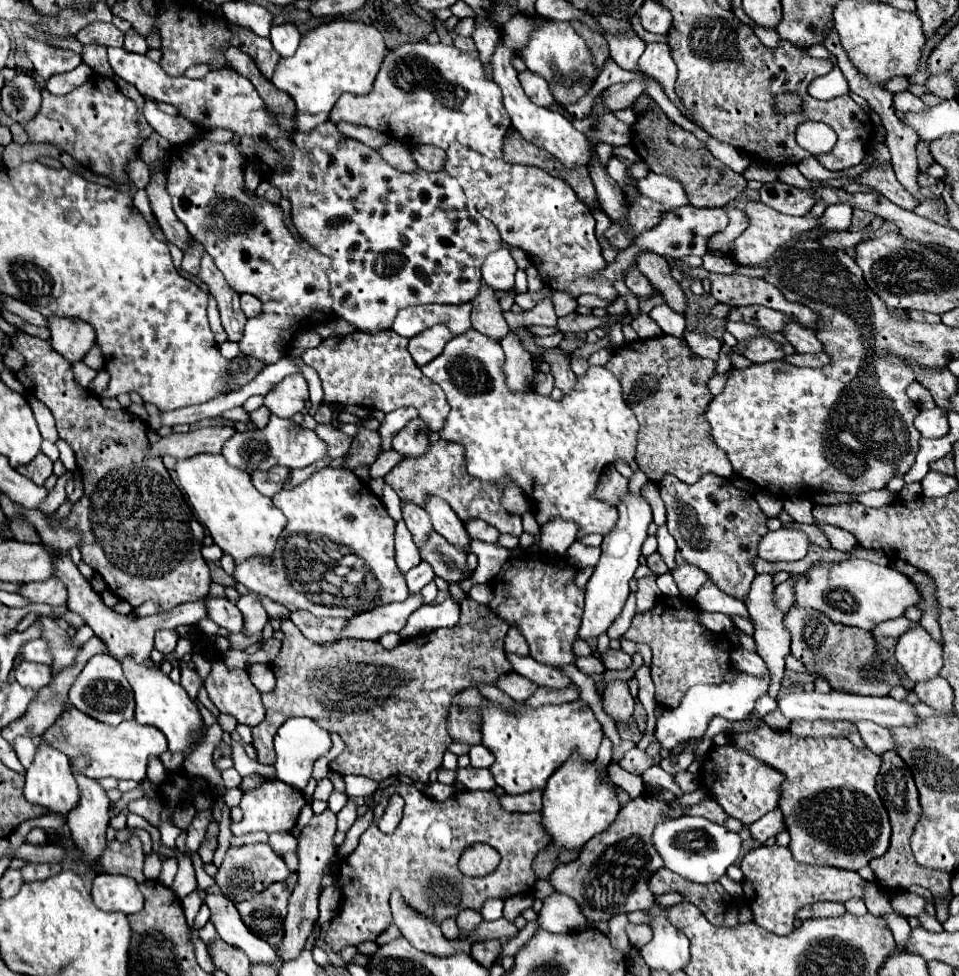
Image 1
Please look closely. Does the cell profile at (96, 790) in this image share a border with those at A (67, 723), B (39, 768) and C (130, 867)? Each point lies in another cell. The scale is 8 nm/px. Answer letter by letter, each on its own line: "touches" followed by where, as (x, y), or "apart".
A: touches (88, 766)
B: touches (76, 787)
C: touches (103, 851)

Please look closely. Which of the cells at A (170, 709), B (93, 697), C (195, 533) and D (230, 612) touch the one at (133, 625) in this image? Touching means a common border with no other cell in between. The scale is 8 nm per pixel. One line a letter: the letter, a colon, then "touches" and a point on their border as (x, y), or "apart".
A: touches (134, 660)
B: touches (113, 656)
C: touches (179, 605)
D: touches (207, 608)

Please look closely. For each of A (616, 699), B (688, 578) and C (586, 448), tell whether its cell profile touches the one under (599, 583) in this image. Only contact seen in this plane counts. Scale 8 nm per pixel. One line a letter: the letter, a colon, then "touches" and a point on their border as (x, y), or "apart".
A: apart
B: apart
C: touches (615, 523)

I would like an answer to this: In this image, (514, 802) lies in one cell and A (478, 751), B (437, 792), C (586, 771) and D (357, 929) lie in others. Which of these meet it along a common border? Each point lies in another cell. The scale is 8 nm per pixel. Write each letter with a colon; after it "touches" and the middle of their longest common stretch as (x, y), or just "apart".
A: apart
B: apart
C: touches (542, 800)
D: touches (516, 811)

